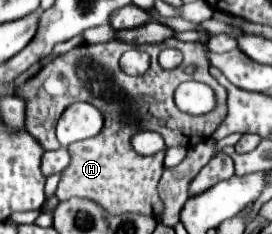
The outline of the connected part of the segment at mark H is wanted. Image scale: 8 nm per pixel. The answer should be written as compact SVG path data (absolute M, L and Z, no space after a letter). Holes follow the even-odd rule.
M168 38L158 44L142 44L140 50L150 54L150 68L142 76L128 76L120 70L120 56L122 52L130 50L130 44L112 40L104 44L82 44L72 48L70 52L56 56L48 62L36 76L28 78L22 86L16 88L16 96L26 102L26 130L42 144L44 150L60 148L56 138L56 122L60 114L74 104L76 100L90 102L92 106L100 108L104 116L104 128L94 138L86 138L68 146L70 164L60 174L56 196L60 200L68 200L72 196L90 198L96 204L104 206L110 214L122 212L138 212L158 216L162 212L162 202L158 198L156 184L164 170L164 150L156 152L154 156L140 156L132 146L130 138L136 130L152 130L162 134L166 148L170 146L196 146L212 136L216 126L224 120L226 114L226 90L210 76L208 58L200 42L180 42L176 38ZM164 48L178 48L184 54L180 68L164 70L158 64L158 54ZM194 66L192 74L186 74L184 68ZM182 80L200 80L208 84L216 94L216 108L202 116L184 114L174 104L174 90Z

